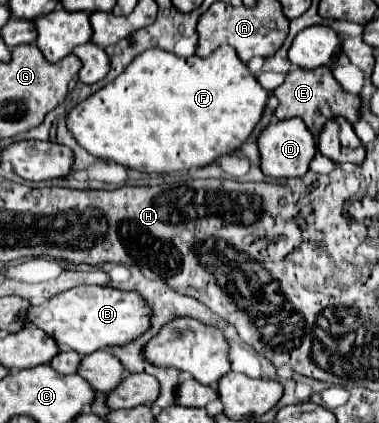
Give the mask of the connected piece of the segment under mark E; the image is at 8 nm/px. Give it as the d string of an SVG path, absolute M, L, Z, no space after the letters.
M317 67L317 69L307 69L307 71L305 69L289 71L283 85L279 85L273 91L273 95L279 99L279 107L277 107L275 115L279 119L291 119L291 117L303 119L315 137L319 137L325 123L335 117L343 117L349 123L357 123L361 119L361 97L351 95L345 89L341 89L339 81L333 77L329 67Z

